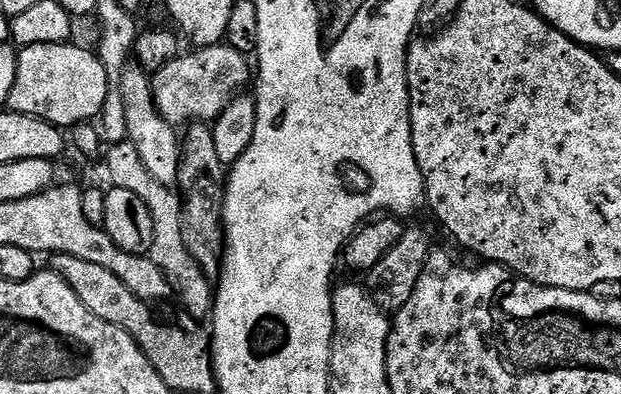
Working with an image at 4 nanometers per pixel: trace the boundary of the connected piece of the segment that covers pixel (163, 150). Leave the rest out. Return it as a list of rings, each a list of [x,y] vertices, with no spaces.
[[[129,65],[120,75],[120,99],[124,102],[124,123],[128,126],[128,139],[131,150],[138,153],[146,173],[156,182],[165,185],[175,184],[180,164],[181,136],[176,136],[177,128],[160,116],[152,96],[152,80],[149,72]]]

